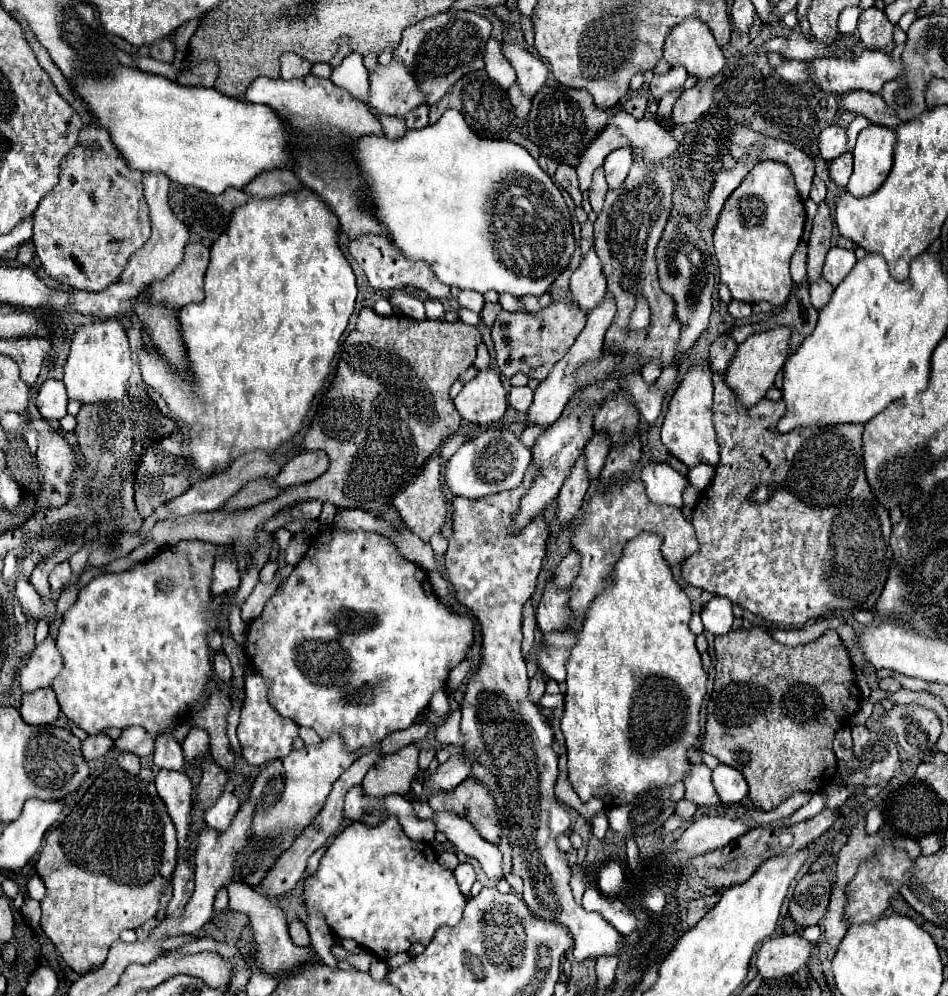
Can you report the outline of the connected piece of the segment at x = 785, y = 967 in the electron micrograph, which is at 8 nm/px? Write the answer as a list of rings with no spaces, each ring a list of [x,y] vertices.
[[[782,934],[762,942],[756,954],[758,972],[764,978],[790,976],[802,968],[810,956],[812,944],[800,934]]]

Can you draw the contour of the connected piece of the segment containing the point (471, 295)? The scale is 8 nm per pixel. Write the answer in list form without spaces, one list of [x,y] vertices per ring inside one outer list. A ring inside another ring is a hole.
[[[462,290],[458,296],[458,302],[462,308],[470,308],[472,312],[480,314],[480,310],[484,306],[484,296],[478,292],[472,292],[472,290]]]

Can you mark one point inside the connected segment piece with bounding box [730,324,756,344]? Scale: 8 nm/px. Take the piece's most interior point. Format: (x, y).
(739, 334)

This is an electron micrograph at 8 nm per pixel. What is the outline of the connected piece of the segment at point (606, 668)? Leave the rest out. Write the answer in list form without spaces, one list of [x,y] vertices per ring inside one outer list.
[[[642,532],[634,540],[630,540],[622,552],[620,562],[616,564],[612,572],[612,586],[606,588],[604,594],[596,596],[594,604],[590,606],[586,626],[582,628],[578,644],[572,648],[572,656],[566,662],[566,698],[564,698],[564,714],[562,714],[562,732],[566,736],[566,750],[568,750],[568,780],[574,788],[574,792],[580,796],[582,802],[588,802],[590,798],[600,798],[606,808],[622,806],[628,804],[632,798],[636,798],[642,792],[648,792],[652,788],[660,786],[672,786],[680,780],[684,780],[690,774],[690,760],[688,760],[688,748],[694,748],[696,742],[702,738],[702,726],[700,726],[700,706],[706,694],[706,682],[708,674],[702,668],[700,662],[700,652],[696,650],[696,636],[688,628],[691,620],[692,608],[691,601],[686,592],[674,582],[672,572],[666,564],[666,560],[660,554],[660,544],[662,538],[652,532]]]

